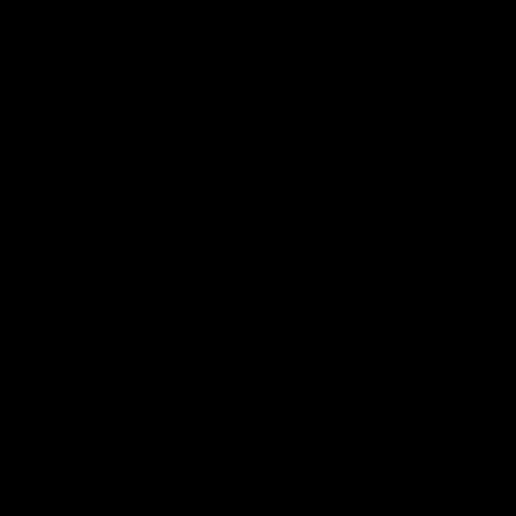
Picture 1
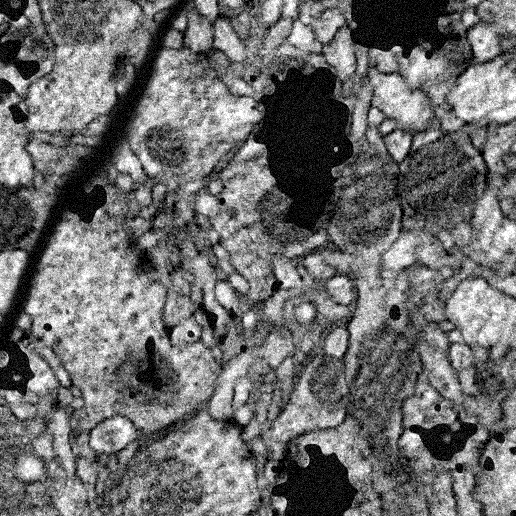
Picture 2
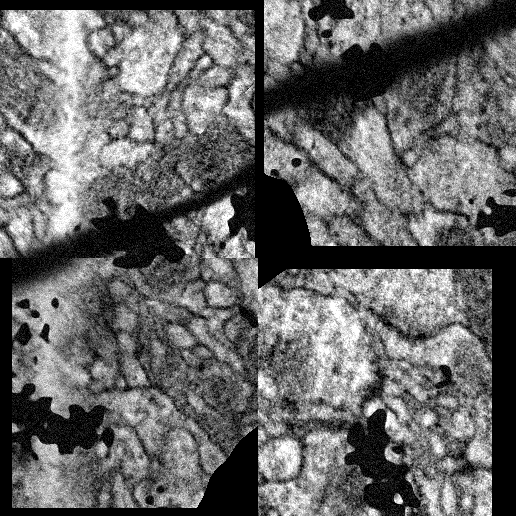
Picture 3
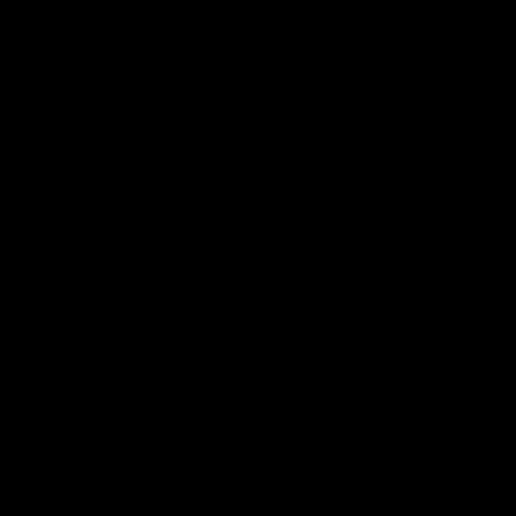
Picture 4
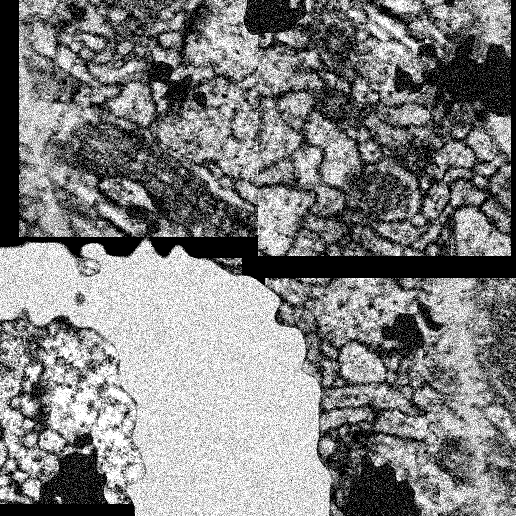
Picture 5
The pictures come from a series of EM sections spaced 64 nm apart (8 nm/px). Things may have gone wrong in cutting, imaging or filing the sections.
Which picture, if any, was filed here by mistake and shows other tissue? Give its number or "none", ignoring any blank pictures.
none

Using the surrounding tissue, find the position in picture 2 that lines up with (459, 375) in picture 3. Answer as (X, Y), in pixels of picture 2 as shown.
(309, 381)

